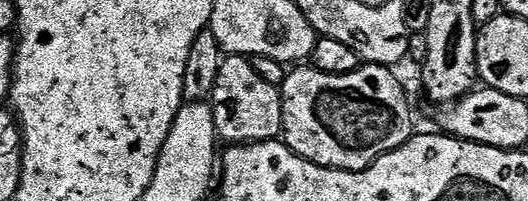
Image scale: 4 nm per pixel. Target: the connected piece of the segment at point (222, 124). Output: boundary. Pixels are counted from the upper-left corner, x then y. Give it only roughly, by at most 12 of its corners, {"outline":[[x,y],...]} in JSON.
{"outline":[[227,56],[208,102],[230,145],[282,137],[281,88]]}

